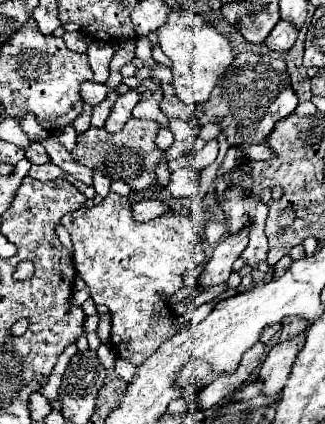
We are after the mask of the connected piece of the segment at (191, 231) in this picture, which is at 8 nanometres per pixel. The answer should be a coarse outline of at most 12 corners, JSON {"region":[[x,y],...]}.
{"region":[[110,192],[70,212],[78,276],[140,366],[187,324],[168,298],[204,262],[178,214]]}

